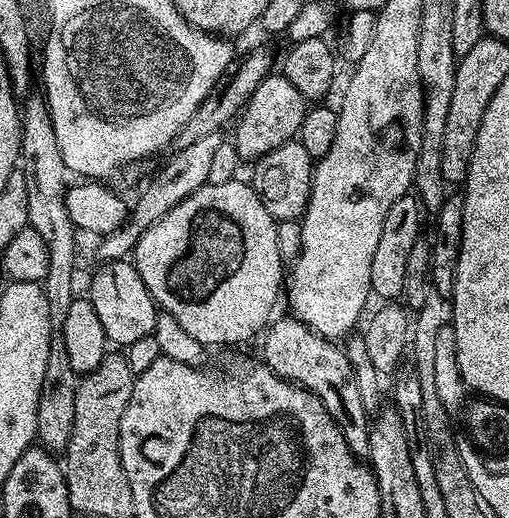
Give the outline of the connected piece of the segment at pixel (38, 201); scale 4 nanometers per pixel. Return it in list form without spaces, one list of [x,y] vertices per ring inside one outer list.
[[[43,93],[27,95],[21,108],[20,169],[26,176],[27,218],[42,240],[47,244],[47,275],[43,280],[44,295],[49,305],[50,356],[46,358],[46,373],[42,380],[41,394],[76,394],[79,377],[73,372],[66,342],[62,339],[62,325],[66,322],[67,309],[76,295],[72,290],[72,276],[76,269],[75,226],[66,212],[65,198],[68,189],[79,183],[80,177],[62,160],[61,149],[54,133],[53,118],[49,114],[47,99]]]

